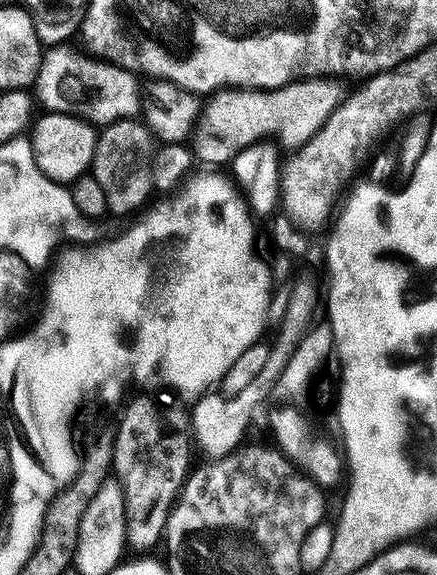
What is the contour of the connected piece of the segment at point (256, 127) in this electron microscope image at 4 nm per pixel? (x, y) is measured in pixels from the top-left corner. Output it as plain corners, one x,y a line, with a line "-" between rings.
309,76
303,80
294,80
290,84
284,84
281,88
221,88
220,91
211,93
207,97
206,103
202,108
202,117
198,126
198,135
195,137
196,144
194,143
194,156
197,161
200,160
204,166
216,166
212,164
224,164
227,165
232,159
242,150
246,150
251,144
259,144
261,142
271,141
273,138
271,136
276,136
275,143
279,145
281,149
284,148
294,148
292,150
300,150
304,147
304,144
308,140
312,139
316,131
321,128
321,126
326,122
332,114
334,114
336,108
339,108
341,104
344,103
346,99
346,91
344,92
344,80
340,78
333,78
330,76

